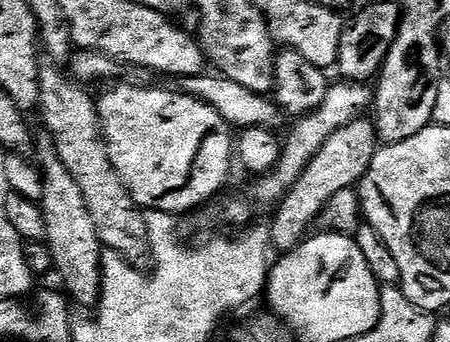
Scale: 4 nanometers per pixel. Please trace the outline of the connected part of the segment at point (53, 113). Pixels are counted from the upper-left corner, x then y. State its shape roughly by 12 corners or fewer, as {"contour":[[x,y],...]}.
{"contour":[[39,70],[44,131],[102,249],[150,255],[145,212],[105,145],[97,100]]}

